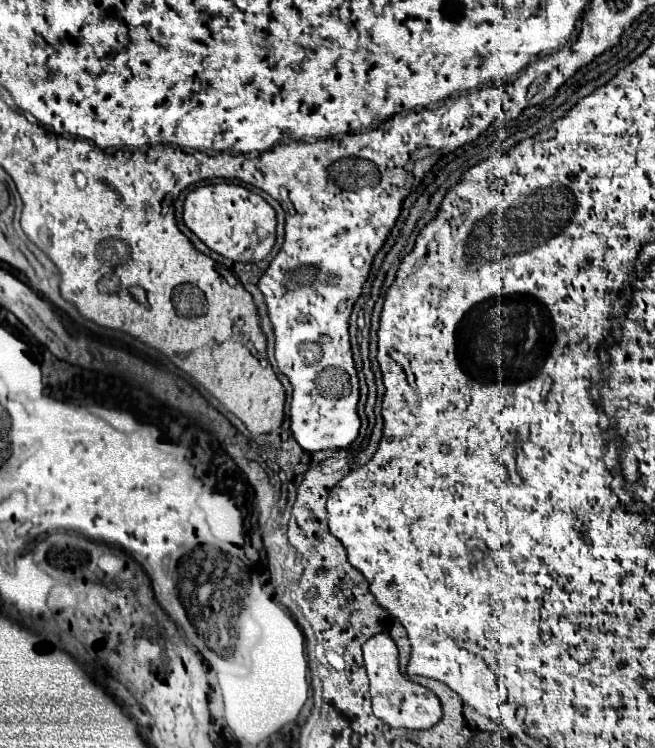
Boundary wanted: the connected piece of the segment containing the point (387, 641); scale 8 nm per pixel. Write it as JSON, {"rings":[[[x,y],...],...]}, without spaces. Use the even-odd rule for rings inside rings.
{"rings":[[[376,634],[362,646],[362,650],[364,650],[364,666],[368,672],[368,680],[370,680],[372,708],[378,718],[382,718],[392,728],[408,728],[408,730],[426,730],[440,722],[440,718],[442,718],[440,698],[432,690],[428,690],[412,680],[406,680],[400,674],[398,648],[390,636]]]}

